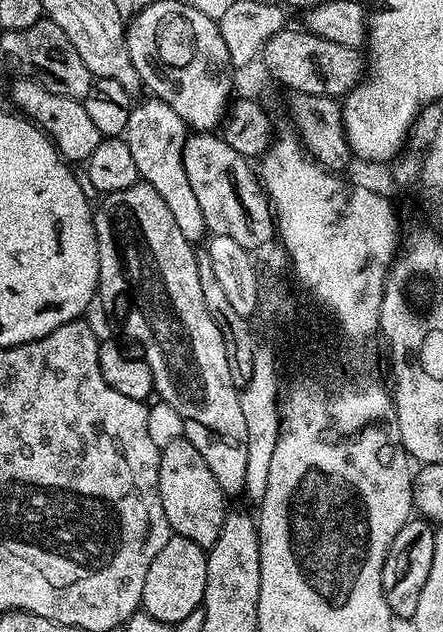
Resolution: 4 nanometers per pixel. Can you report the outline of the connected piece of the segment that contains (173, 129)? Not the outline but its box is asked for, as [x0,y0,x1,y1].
[122,97,208,245]

